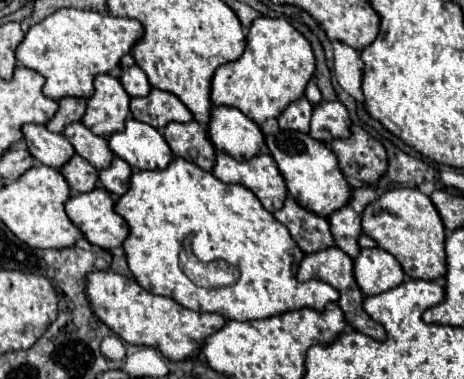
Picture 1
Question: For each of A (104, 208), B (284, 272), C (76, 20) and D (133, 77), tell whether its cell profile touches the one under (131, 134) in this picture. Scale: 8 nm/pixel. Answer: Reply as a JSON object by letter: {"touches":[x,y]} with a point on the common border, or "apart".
{"A":"apart","B":{"touches":[154,169]},"C":"apart","D":"apart"}

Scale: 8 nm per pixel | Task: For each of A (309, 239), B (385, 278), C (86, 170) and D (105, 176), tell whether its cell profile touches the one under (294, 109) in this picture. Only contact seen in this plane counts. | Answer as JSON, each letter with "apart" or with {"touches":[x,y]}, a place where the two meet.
{"A":"apart","B":"apart","C":"apart","D":"apart"}

